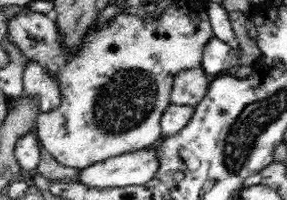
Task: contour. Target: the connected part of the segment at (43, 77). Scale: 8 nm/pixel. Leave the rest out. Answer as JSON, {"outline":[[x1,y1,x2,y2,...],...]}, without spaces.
{"outline":[[29,61,24,68,23,95,38,100,40,113,57,109,62,102,62,94,55,78,51,78,39,61]]}

